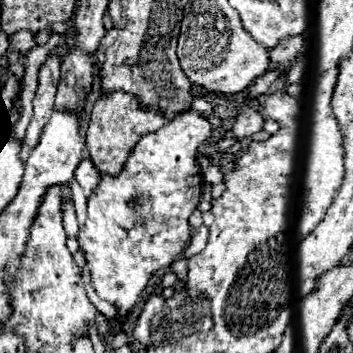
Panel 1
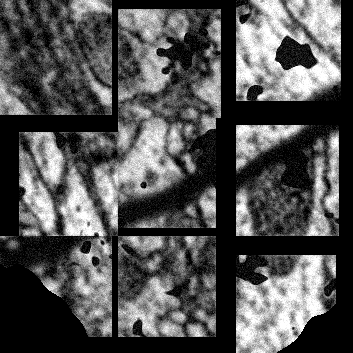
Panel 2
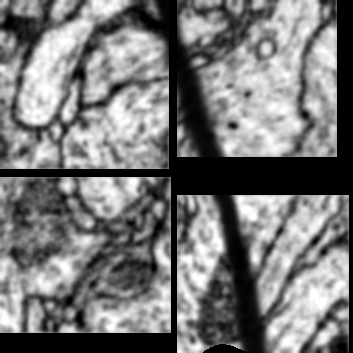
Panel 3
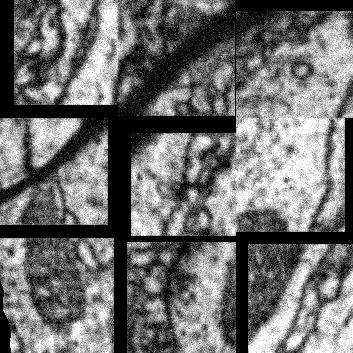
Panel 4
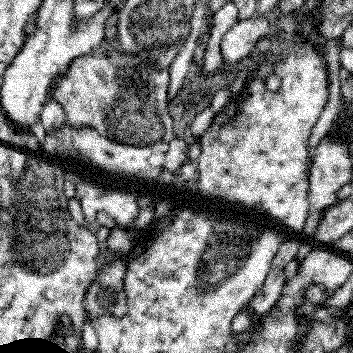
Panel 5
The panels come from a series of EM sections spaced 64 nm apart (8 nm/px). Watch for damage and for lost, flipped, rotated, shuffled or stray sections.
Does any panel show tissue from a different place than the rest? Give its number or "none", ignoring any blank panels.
none

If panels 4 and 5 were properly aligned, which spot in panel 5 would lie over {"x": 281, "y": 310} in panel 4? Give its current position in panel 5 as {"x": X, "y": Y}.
{"x": 247, "y": 278}

